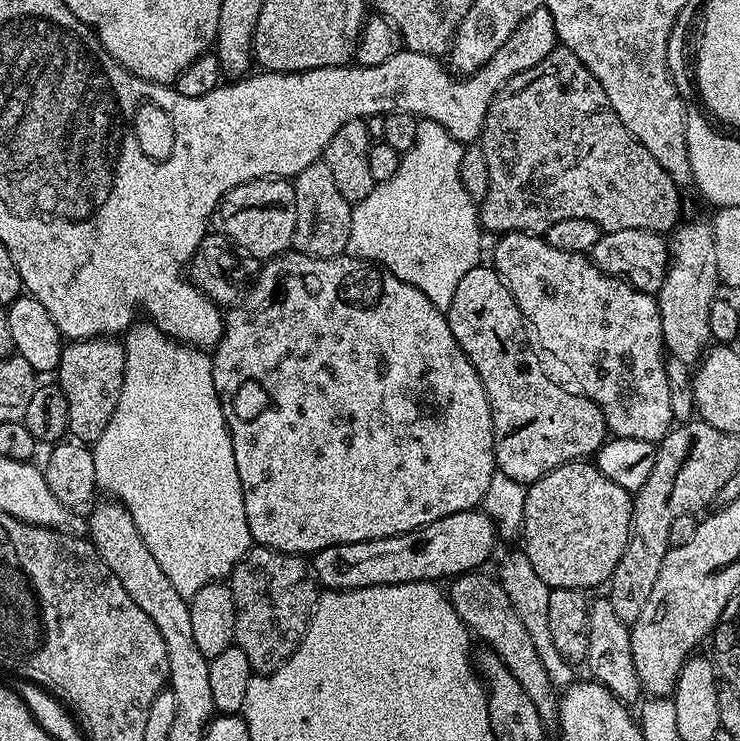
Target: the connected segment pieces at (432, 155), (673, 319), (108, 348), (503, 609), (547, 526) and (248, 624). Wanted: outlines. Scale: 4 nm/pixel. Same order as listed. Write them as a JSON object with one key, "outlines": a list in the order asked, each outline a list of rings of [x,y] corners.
{"outlines":[[[[416,121],[414,144],[406,150],[398,162],[398,170],[388,181],[377,183],[366,194],[366,198],[355,201],[350,218],[350,238],[348,252],[360,260],[375,262],[390,274],[402,278],[402,282],[410,282],[439,312],[447,313],[450,302],[454,302],[454,290],[458,290],[458,282],[470,274],[480,263],[480,217],[478,204],[466,194],[466,186],[462,186],[460,163],[465,145],[454,139],[438,122]]],[[[707,219],[681,223],[671,233],[668,273],[656,296],[656,304],[660,307],[662,338],[667,355],[689,366],[695,365],[713,343],[710,306],[718,299],[716,287],[720,288],[722,284],[716,261],[712,224]]],[[[91,336],[89,340],[74,340],[65,343],[60,355],[60,366],[54,373],[62,394],[65,395],[69,410],[67,435],[76,442],[94,442],[106,430],[114,410],[118,406],[118,398],[124,381],[124,346],[119,339]]],[[[471,571],[455,577],[447,585],[446,595],[454,610],[469,628],[469,631],[484,640],[491,651],[503,661],[507,669],[526,690],[527,697],[534,703],[545,724],[552,724],[559,717],[559,693],[550,682],[546,670],[537,655],[533,641],[514,610],[504,588],[495,577]]],[[[587,459],[571,460],[562,466],[558,466],[554,470],[550,470],[542,478],[538,478],[533,484],[527,485],[528,493],[526,494],[526,514],[524,515],[524,527],[522,529],[522,549],[529,556],[535,573],[542,578],[542,582],[548,584],[551,589],[554,588],[578,588],[581,590],[589,590],[588,588],[596,588],[607,585],[614,574],[614,566],[618,566],[618,558],[622,558],[622,550],[626,550],[626,542],[630,534],[630,526],[632,525],[632,502],[633,493],[622,490],[622,486],[618,486],[618,482],[610,482],[610,478],[606,478],[606,474],[602,474],[602,470],[596,468],[595,463],[589,462]]],[[[253,546],[234,566],[230,577],[230,587],[234,598],[234,644],[246,654],[253,673],[274,672],[294,654],[302,642],[308,624],[312,620],[312,611],[318,599],[318,581],[303,555],[294,552],[279,552],[273,548]]]]}

